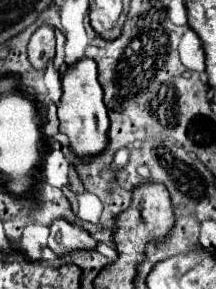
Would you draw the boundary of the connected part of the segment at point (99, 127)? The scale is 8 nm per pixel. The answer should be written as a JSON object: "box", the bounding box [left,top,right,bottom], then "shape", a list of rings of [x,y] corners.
{"box":[57,58,109,158],"shape":[[[83,58],[67,70],[61,82],[63,82],[63,96],[57,106],[61,120],[59,132],[67,136],[69,148],[77,158],[93,158],[105,150],[109,132],[109,118],[107,108],[103,104],[103,90],[97,82],[97,64],[89,58]]]}

